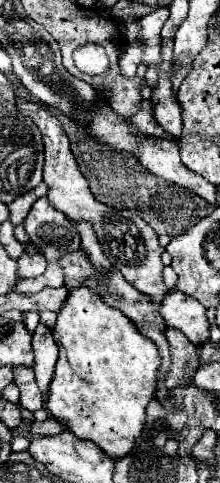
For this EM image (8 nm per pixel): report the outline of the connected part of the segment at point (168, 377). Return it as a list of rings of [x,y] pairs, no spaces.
[[[167,328],[165,338],[171,348],[171,366],[165,374],[165,386],[177,388],[181,384],[187,384],[189,378],[195,374],[195,370],[199,368],[199,356],[195,344],[191,344],[181,330]]]

